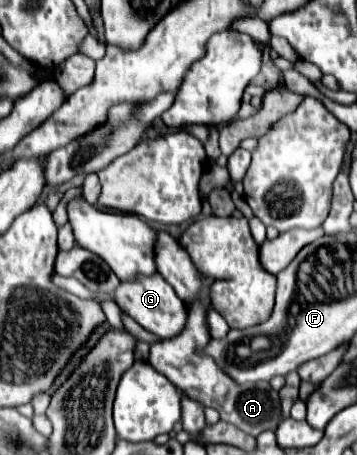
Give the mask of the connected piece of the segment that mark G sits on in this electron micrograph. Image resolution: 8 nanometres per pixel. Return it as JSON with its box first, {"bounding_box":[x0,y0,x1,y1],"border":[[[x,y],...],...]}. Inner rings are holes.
{"bounding_box":[113,275,187,339],"border":[[[151,275],[149,279],[133,279],[133,283],[119,283],[113,299],[117,305],[133,317],[141,327],[159,335],[161,339],[171,339],[179,335],[187,323],[187,307],[173,295],[173,287],[161,279],[161,275]]]}

